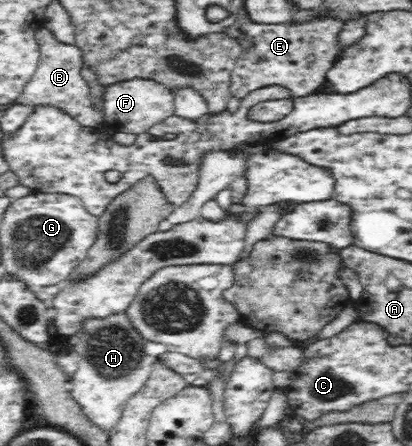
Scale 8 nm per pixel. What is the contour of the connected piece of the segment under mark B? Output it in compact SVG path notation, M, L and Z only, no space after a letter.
M47 28L36 32L40 46L41 60L31 80L22 88L16 103L29 107L39 105L55 106L69 113L79 124L90 129L106 127L104 111L97 110L91 102L91 87L81 76L82 50L77 46L69 46L59 42Z

